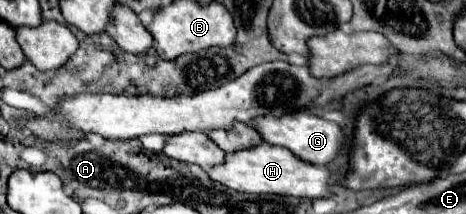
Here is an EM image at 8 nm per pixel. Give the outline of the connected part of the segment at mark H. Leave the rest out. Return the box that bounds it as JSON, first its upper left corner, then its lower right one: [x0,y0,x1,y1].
[207,144,329,198]

